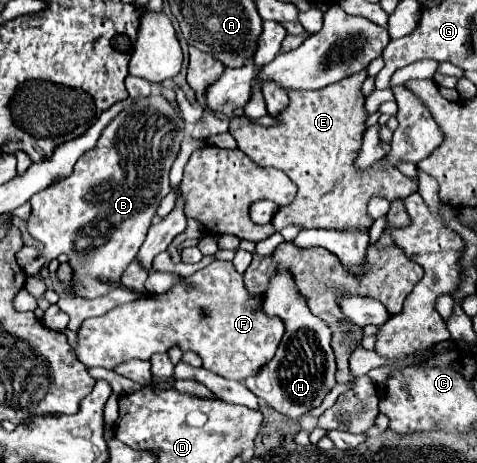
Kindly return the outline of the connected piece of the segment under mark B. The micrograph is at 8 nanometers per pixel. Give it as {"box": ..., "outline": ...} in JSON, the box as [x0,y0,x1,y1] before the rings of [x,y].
{"box":[27,95,185,299],"outline":[[[149,95],[139,101],[135,101],[131,107],[127,107],[121,115],[117,115],[111,125],[105,127],[103,135],[99,137],[99,143],[83,153],[79,161],[75,163],[73,175],[55,183],[55,187],[47,187],[47,191],[41,191],[31,197],[31,217],[27,221],[29,233],[39,239],[47,249],[55,247],[53,241],[69,241],[67,245],[59,247],[65,249],[69,257],[69,267],[73,269],[71,283],[67,285],[67,291],[73,297],[81,299],[95,299],[101,295],[107,295],[109,291],[117,289],[121,285],[121,275],[127,269],[127,265],[135,259],[139,247],[143,245],[143,239],[147,237],[147,231],[151,227],[151,219],[161,203],[161,199],[169,193],[169,169],[179,153],[179,145],[185,137],[185,125],[183,119],[177,115],[177,111],[169,105],[169,101],[161,95]]]}

